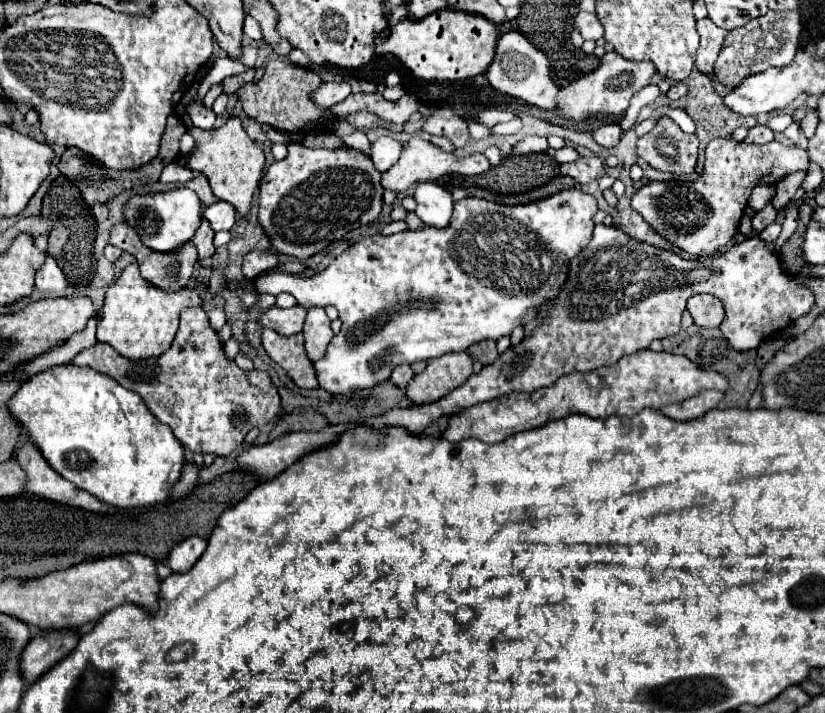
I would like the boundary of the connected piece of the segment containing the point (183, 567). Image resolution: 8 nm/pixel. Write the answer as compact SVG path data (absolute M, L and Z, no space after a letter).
M201 537L185 539L183 543L179 543L177 547L171 549L171 553L169 553L169 567L173 571L177 571L177 573L189 571L197 563L197 559L203 555L205 547L207 547L207 541L201 539Z

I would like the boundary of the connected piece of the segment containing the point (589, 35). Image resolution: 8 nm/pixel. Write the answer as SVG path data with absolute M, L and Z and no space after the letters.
M579 13L579 15L575 17L575 23L577 23L577 27L581 29L583 39L593 39L593 41L597 41L597 39L603 37L603 25L599 23L597 15L593 15L593 13Z

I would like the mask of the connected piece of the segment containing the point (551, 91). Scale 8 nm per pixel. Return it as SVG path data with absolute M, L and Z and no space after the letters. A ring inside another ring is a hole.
M509 31L501 35L495 51L495 59L487 69L487 79L489 83L511 97L523 99L529 105L541 107L541 109L553 109L555 107L555 97L559 88L550 78L550 62L547 56L541 51L537 51L525 37L517 31ZM497 65L503 65L497 69Z

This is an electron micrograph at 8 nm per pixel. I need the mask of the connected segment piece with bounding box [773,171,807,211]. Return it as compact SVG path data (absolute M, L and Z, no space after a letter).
M795 171L795 173L789 173L789 175L785 175L783 179L779 179L775 183L776 195L775 199L773 199L773 207L777 211L783 211L785 209L785 205L791 201L791 197L801 187L805 175L807 175L805 171Z

